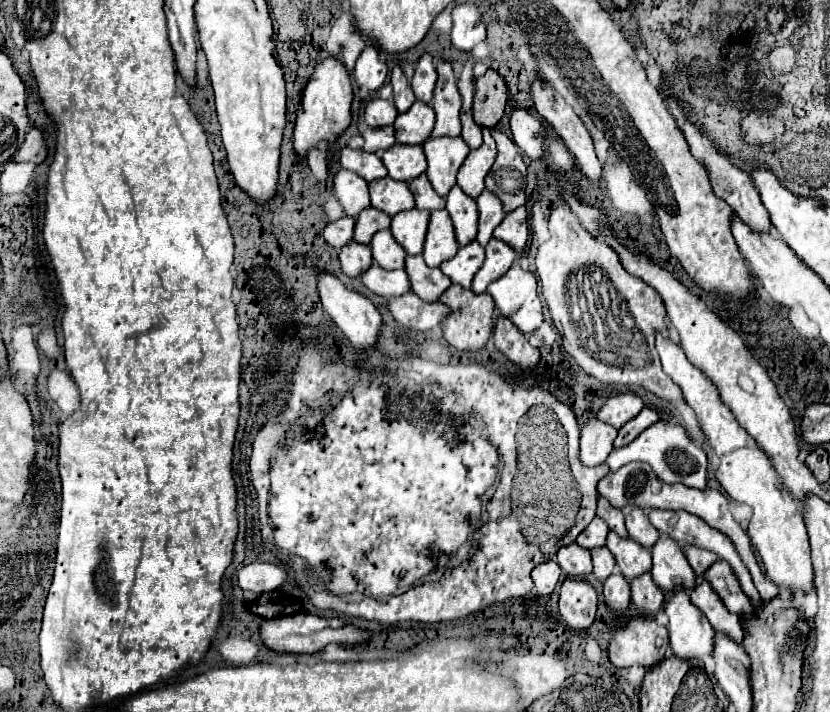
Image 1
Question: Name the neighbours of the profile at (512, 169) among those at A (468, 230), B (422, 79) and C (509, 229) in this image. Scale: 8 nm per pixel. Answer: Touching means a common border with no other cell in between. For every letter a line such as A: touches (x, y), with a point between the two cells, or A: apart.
A: apart
B: apart
C: touches (515, 209)

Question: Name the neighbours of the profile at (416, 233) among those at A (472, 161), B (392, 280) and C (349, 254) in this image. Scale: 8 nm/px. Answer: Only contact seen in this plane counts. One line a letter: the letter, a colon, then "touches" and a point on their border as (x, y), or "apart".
A: apart
B: apart
C: apart

